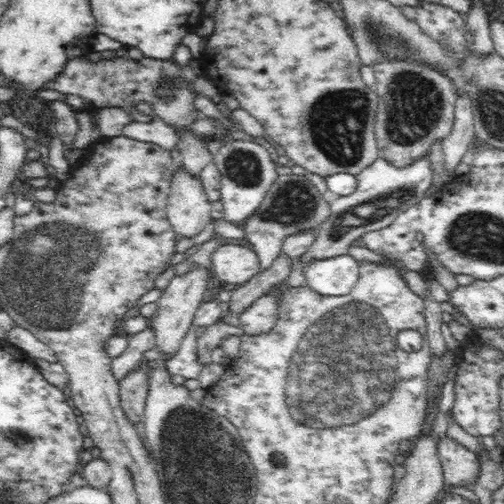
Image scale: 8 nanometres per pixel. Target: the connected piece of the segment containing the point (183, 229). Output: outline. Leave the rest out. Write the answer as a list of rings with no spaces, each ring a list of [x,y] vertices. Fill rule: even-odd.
[[[184,167],[173,171],[170,179],[170,194],[167,205],[170,226],[174,229],[176,236],[181,236],[181,239],[193,237],[195,234],[202,232],[208,223],[212,223],[211,203],[208,201],[208,196],[206,196],[200,178],[190,175]]]

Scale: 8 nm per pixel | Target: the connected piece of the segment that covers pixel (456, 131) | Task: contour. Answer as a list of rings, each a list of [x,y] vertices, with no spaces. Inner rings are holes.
[[[462,92],[456,102],[454,122],[450,136],[440,144],[444,152],[443,170],[454,172],[460,160],[468,152],[468,146],[475,137],[474,116],[472,115],[472,103],[468,101],[466,94]]]

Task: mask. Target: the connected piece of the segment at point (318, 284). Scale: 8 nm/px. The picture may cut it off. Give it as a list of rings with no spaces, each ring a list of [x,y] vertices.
[[[352,255],[312,260],[304,265],[306,283],[319,295],[344,297],[359,277],[359,261]]]

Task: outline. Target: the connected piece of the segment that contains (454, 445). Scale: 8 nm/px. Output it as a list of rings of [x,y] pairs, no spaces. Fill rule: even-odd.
[[[449,436],[437,438],[438,457],[440,457],[443,468],[443,488],[438,492],[436,500],[438,503],[444,500],[446,495],[445,486],[461,486],[471,488],[476,484],[480,476],[480,463],[476,453],[468,450],[460,442],[452,440]]]

